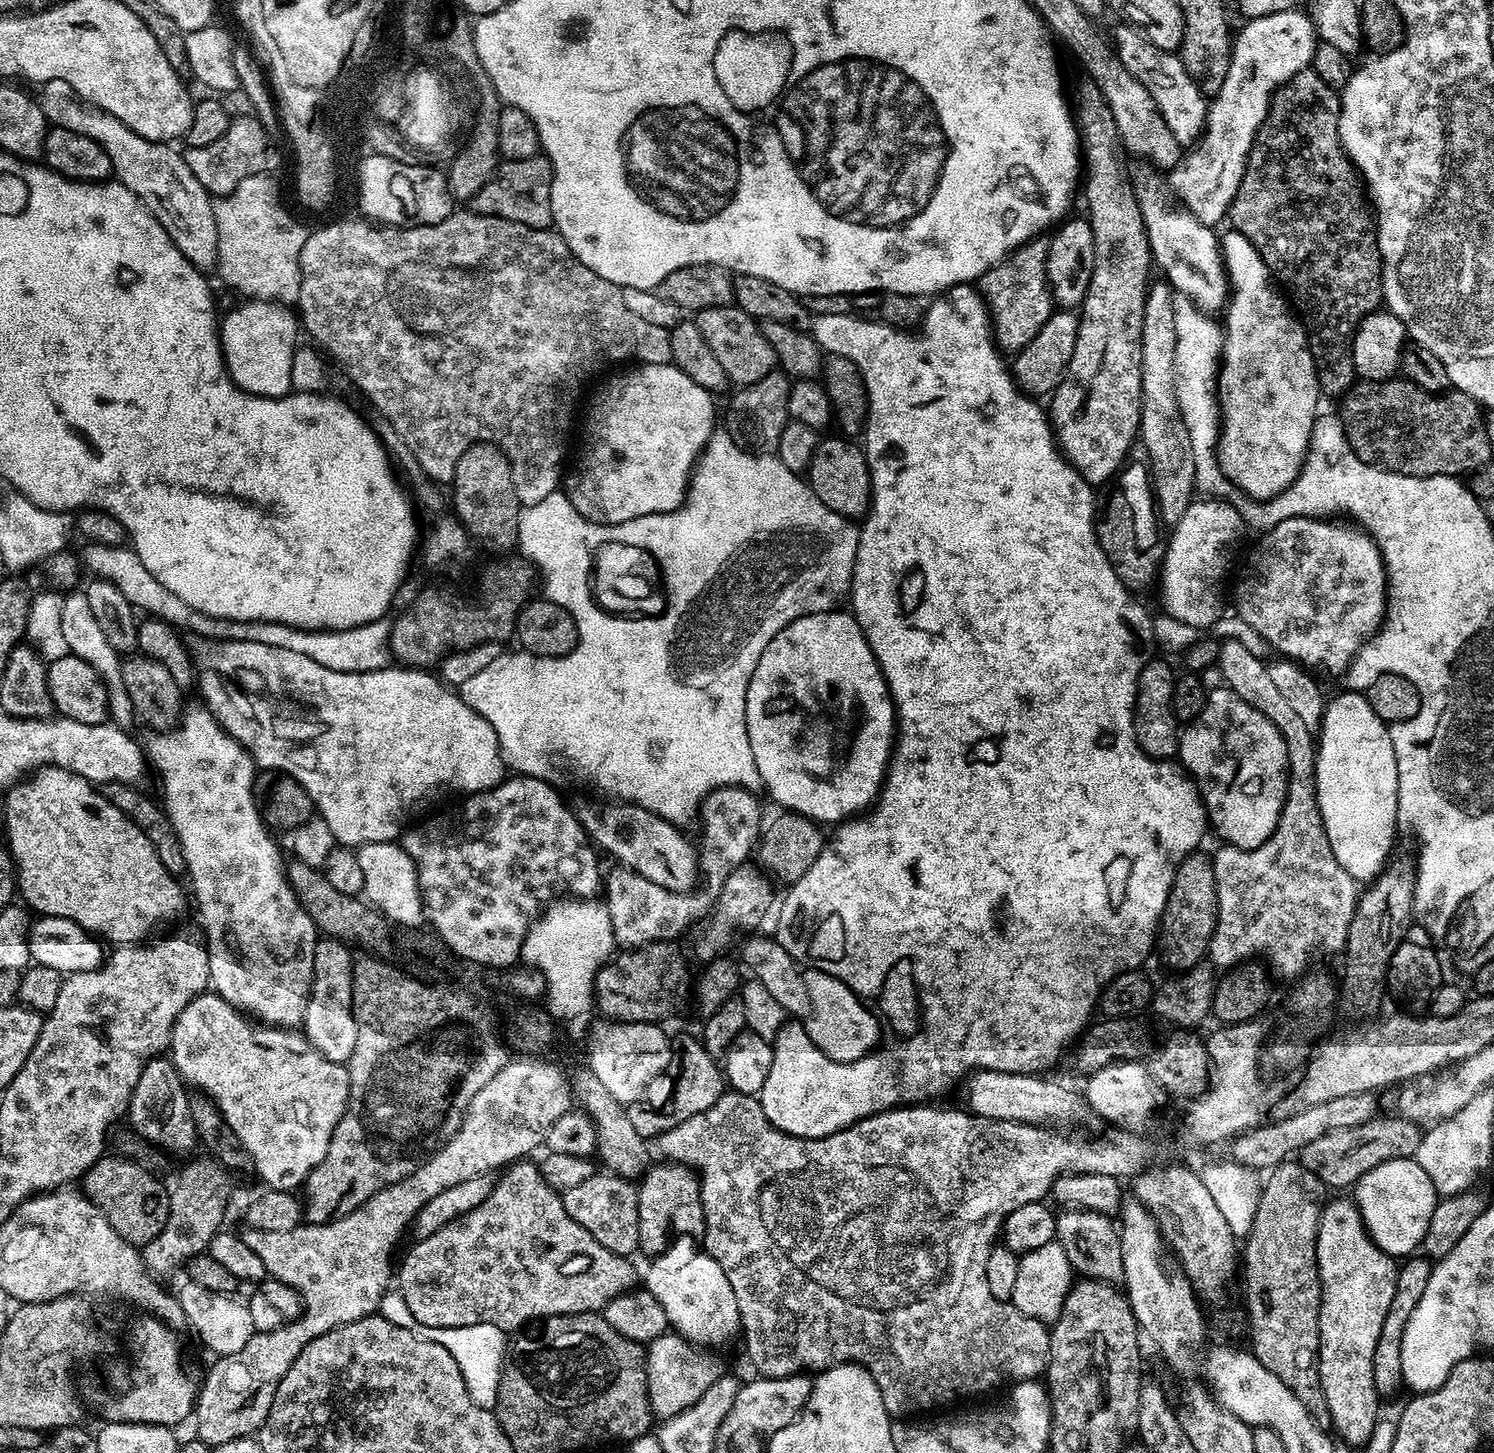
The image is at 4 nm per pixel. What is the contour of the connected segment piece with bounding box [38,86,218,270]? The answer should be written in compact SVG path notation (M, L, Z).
M52 86L45 87L41 91L44 93L38 96L40 109L49 125L74 130L74 134L83 134L85 138L98 142L98 146L110 154L115 179L125 184L147 206L150 214L158 218L174 246L186 254L194 267L215 269L218 264L218 226L214 200L202 182L190 174L190 166L186 166L183 155L175 152L171 143L147 140L142 138L142 134L134 134L126 122L114 118L114 114L106 110L85 104L71 91L55 92L54 89Z

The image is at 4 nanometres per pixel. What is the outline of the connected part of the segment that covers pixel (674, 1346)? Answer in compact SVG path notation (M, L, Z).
M669 1330L664 1335L647 1341L646 1355L648 1357L648 1395L652 1399L652 1410L657 1417L669 1418L686 1411L719 1376L725 1375L724 1364L715 1356L715 1351L704 1346L697 1346L691 1340L680 1335L675 1330Z

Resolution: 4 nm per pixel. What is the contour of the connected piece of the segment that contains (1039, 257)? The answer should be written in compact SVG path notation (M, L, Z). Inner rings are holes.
M1033 238L1028 243L1015 248L1011 254L1005 256L993 268L986 270L986 274L980 277L978 281L978 290L983 295L989 308L989 317L993 325L993 337L1005 353L1011 352L1011 354L1014 354L1026 347L1053 314L1054 301L1047 278L1048 246L1049 241L1047 239Z

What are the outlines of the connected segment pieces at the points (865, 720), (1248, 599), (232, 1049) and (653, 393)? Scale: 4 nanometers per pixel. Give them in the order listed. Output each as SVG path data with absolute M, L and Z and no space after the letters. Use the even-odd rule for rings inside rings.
M829 610L815 612L809 616L799 616L790 622L774 638L770 638L770 646L762 650L762 658L758 658L758 666L754 666L754 674L750 678L750 686L746 686L746 730L750 738L750 750L754 750L754 766L758 766L760 783L763 791L772 795L781 809L796 812L816 821L821 826L839 825L841 822L871 809L884 786L884 775L888 773L888 762L892 758L892 749L897 734L896 705L892 703L892 695L888 689L888 680L882 674L878 662L874 658L874 650L870 642L866 642L866 634L858 626L856 617L851 611Z
M1291 516L1284 522L1278 522L1273 528L1267 529L1264 536L1252 548L1252 553L1248 556L1248 561L1244 564L1244 573L1240 576L1240 581L1236 584L1236 608L1235 615L1241 616L1246 623L1254 628L1260 635L1263 643L1268 643L1281 657L1295 661L1308 670L1321 668L1324 672L1337 672L1343 674L1348 671L1348 666L1352 659L1356 657L1356 651L1364 645L1376 629L1384 623L1384 609L1386 607L1386 577L1384 575L1384 560L1380 557L1380 552L1372 537L1359 527L1348 524L1331 524L1333 521L1328 518L1318 516Z
M205 990L202 995L195 996L188 1003L186 1010L182 1010L182 1014L178 1014L178 1018L172 1027L172 1038L170 1041L170 1059L174 1067L180 1071L181 1078L191 1085L193 1089L203 1092L205 1096L209 1096L217 1104L220 1108L220 1113L224 1116L224 1120L230 1122L230 1130L234 1130L234 1134L238 1134L238 1138L242 1138L242 1146L246 1146L246 1150L252 1155L254 1172L257 1172L265 1180L265 1185L269 1189L276 1189L282 1192L292 1192L298 1189L296 1187L299 1184L301 1187L307 1181L309 1174L322 1162L322 1158L326 1158L328 1147L330 1146L330 1138L334 1134L338 1122L344 1116L345 1106L348 1105L347 1067L338 1062L330 1062L322 1053L317 1052L303 1035L297 1034L295 1036L296 1034L295 1031L286 1028L261 1026L255 1019L249 1018L240 1009L235 1008L233 1004L222 999L221 996L217 996L215 991Z
M671 362L629 368L632 369L625 376L614 377L597 398L588 416L588 441L584 444L584 453L576 464L576 473L566 480L566 495L574 510L594 524L621 524L634 518L675 512L685 503L692 470L714 434L713 393L686 378L686 374Z

